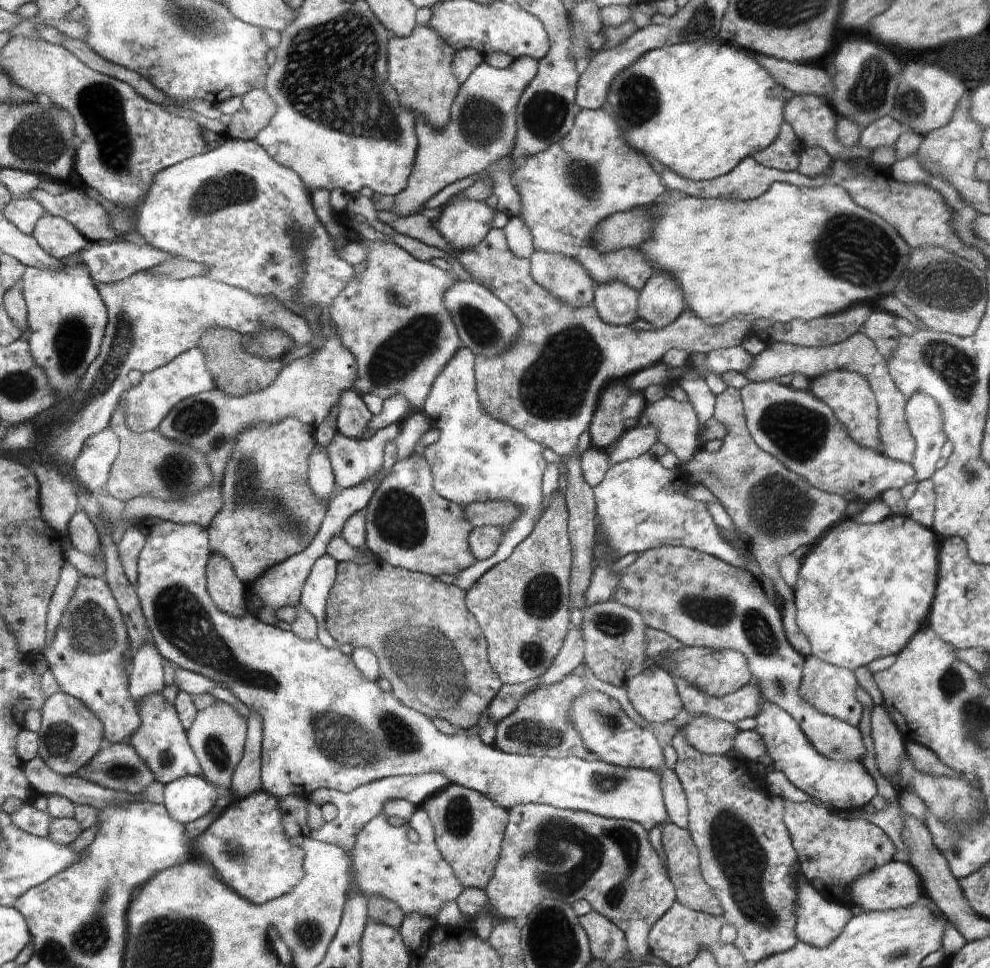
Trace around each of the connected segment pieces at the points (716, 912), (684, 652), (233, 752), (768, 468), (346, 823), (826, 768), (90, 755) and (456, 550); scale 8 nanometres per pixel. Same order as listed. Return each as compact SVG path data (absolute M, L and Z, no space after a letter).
M668 822L663 826L660 844L662 844L665 852L665 865L667 866L670 880L674 882L678 893L677 901L680 904L687 905L692 910L721 918L723 907L719 899L714 896L710 885L703 876L699 849L695 844L694 838L691 836L691 832L688 829L678 827L675 823Z
M686 647L677 653L669 654L668 658L673 662L670 674L685 678L691 685L696 685L699 689L704 689L704 692L711 693L715 697L738 691L753 678L747 656L734 649Z
M220 701L209 709L199 711L194 726L189 730L192 746L203 764L205 776L220 790L221 796L228 796L233 790L233 778L245 747L247 722L234 706Z
M727 386L723 393L715 395L712 416L726 428L723 444L717 452L699 448L680 468L692 483L703 484L716 496L738 532L748 538L746 544L762 573L774 580L783 601L795 603L794 589L783 581L779 562L802 546L810 547L828 528L845 518L849 502L836 494L820 492L804 477L788 470L772 453L760 448L751 437L743 410L740 389Z
M429 772L422 775L406 775L403 777L386 777L362 787L355 788L354 791L343 793L334 789L320 789L314 791L310 799L314 804L322 806L324 803L334 803L339 811L338 818L327 822L314 832L314 838L333 845L343 846L344 849L351 851L354 848L357 834L364 828L364 825L377 814L383 814L383 806L390 801L406 799L416 808L422 806L423 802L441 791L446 785L450 784L449 780L442 773Z
M768 704L755 719L758 725L754 730L759 732L760 736L763 736L763 739L767 742L768 753L773 759L773 769L782 771L788 780L790 780L796 788L800 788L802 792L806 792L806 794L809 794L812 798L818 798L818 800L826 802L826 804L831 803L838 810L845 812L857 807L863 807L864 802L877 793L874 780L862 764L859 762L840 763L818 752L815 745L807 739L806 733L802 730L799 721L797 721L791 713L781 709L778 705Z
M63 690L48 699L42 715L42 728L39 732L40 754L57 773L72 776L82 772L107 744L104 721L86 701Z
M412 452L406 458L398 459L390 472L380 481L378 490L364 510L367 529L366 547L393 567L407 568L433 577L442 574L457 575L477 561L470 547L470 534L475 524L465 519L466 507L442 498L435 491L434 482L430 465L424 455Z

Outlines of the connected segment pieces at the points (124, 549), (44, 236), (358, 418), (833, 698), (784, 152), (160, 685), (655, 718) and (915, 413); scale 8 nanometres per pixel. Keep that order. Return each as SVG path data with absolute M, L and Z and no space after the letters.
M136 526L130 527L128 532L125 532L124 538L118 543L128 578L134 584L139 583L139 562L142 551L146 548L148 539L140 527Z
M46 214L38 221L33 234L40 244L60 260L78 255L92 246L85 234L68 219Z
M353 390L344 391L338 403L337 432L353 439L367 435L374 416L360 396Z
M812 654L806 657L800 692L813 708L818 709L821 713L858 727L862 714L864 714L862 702L858 699L859 688L858 677L849 668L837 667Z
M784 121L775 142L764 148L763 151L755 152L752 157L761 165L773 169L796 171L803 149L804 146L796 136L795 129L788 121Z
M157 646L141 648L133 656L131 693L142 705L151 695L162 695L166 690L164 667L166 658Z
M652 663L626 685L634 710L648 723L677 720L683 714L675 682L662 667Z
M920 391L908 399L906 419L915 439L915 456L911 464L919 483L930 479L937 470L936 462L940 460L947 441L947 433L943 429L945 416L934 398Z

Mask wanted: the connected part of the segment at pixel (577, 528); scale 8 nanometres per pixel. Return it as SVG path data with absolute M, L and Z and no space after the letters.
M378 210L376 218L379 225L387 227L389 231L396 232L413 239L418 239L424 244L439 248L452 255L464 267L464 270L472 276L476 283L491 289L501 301L504 301L512 308L515 315L520 320L522 326L522 336L511 350L504 351L502 355L486 357L476 356L475 376L476 388L482 408L492 415L496 420L504 421L515 429L520 429L527 433L532 440L543 444L546 448L553 450L564 460L566 464L566 500L568 512L571 512L571 545L574 553L574 570L571 574L571 603L573 607L581 610L586 608L585 592L594 574L594 548L597 528L599 524L597 504L595 496L592 496L592 488L586 484L582 478L582 470L578 466L578 454L576 444L578 436L589 430L592 422L592 412L596 411L596 400L600 396L602 386L606 386L610 380L620 381L636 374L643 368L650 367L654 363L661 362L662 356L670 348L682 348L689 354L693 352L708 354L716 349L737 347L746 338L756 335L763 340L764 346L772 343L788 343L791 345L805 347L823 347L833 345L850 338L852 335L861 332L867 319L870 318L870 310L866 306L848 307L833 315L824 315L811 321L802 319L792 319L790 322L781 323L766 319L730 319L723 325L711 325L701 319L692 309L686 308L684 312L674 322L666 327L655 331L639 331L630 325L611 325L605 323L592 306L571 307L568 303L563 303L560 299L553 297L545 288L542 288L531 275L531 260L514 255L506 244L506 237L502 229L490 229L488 234L477 244L470 248L459 249L451 245L441 232L436 228L436 221L430 220L430 214L416 213L414 215L400 216L390 213L388 210Z

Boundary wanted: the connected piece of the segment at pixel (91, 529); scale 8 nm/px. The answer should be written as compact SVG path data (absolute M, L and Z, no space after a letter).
M81 508L72 519L68 537L76 548L83 553L95 553L102 544L97 524L90 518L89 512Z

